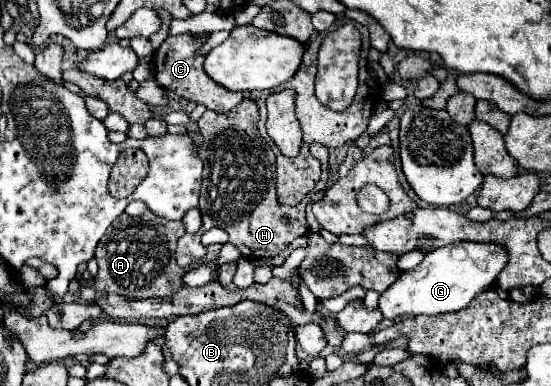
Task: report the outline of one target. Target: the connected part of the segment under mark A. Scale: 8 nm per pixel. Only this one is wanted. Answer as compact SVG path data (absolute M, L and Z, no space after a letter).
M151 211L141 217L123 213L113 221L95 249L95 259L99 263L99 271L93 279L95 289L101 293L117 293L129 299L171 297L183 287L183 269L175 263L175 245L183 233L183 221L169 221Z

